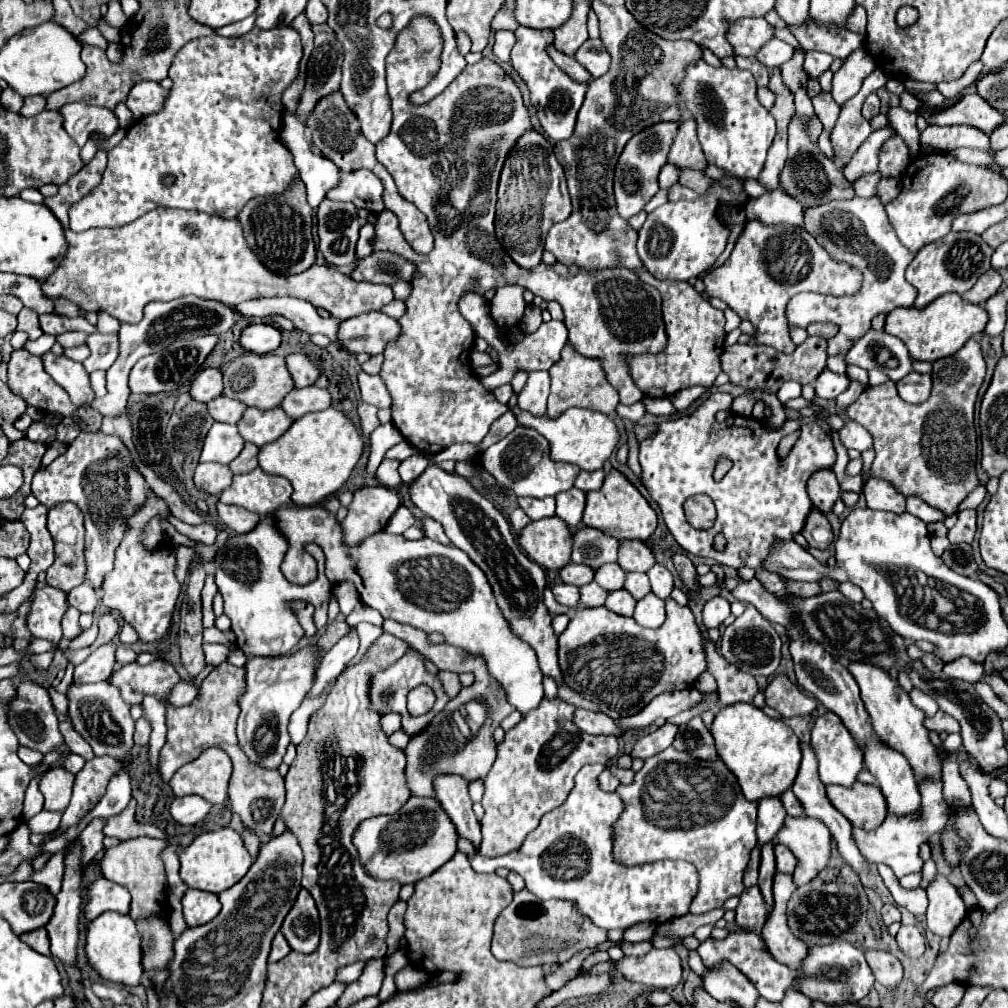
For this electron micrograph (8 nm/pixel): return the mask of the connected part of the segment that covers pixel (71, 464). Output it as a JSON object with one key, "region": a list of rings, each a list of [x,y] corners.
{"region":[[[82,432],[74,442],[70,442],[62,456],[36,472],[32,494],[46,508],[70,500],[84,512],[86,532],[92,534],[92,588],[100,590],[106,574],[114,568],[114,552],[124,540],[128,518],[136,514],[136,508],[142,508],[148,494],[148,484],[134,468],[122,440],[118,436]]]}

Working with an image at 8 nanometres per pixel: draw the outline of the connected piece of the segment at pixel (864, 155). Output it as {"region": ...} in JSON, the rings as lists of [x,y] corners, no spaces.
{"region":[[[874,130],[868,136],[868,140],[864,140],[864,144],[854,152],[850,162],[842,170],[844,178],[850,184],[854,184],[860,176],[876,172],[876,168],[878,168],[878,148],[890,136],[892,136],[892,130]]]}

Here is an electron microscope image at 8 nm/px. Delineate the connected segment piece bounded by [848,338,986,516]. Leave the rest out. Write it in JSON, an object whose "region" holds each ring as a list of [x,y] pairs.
{"region":[[[970,338],[956,354],[948,358],[940,358],[934,362],[932,370],[932,394],[922,404],[904,402],[894,382],[886,382],[880,386],[868,386],[860,398],[848,408],[848,416],[862,424],[874,438],[876,458],[870,468],[870,478],[882,478],[896,488],[896,492],[906,498],[916,496],[930,504],[932,508],[940,508],[946,516],[956,514],[956,506],[978,486],[976,478],[976,430],[974,430],[974,402],[978,388],[982,386],[986,374],[986,362],[976,338]]]}

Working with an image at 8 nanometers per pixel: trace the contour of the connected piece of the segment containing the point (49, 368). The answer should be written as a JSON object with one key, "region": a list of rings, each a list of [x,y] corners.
{"region":[[[52,352],[44,354],[42,360],[44,360],[46,372],[70,394],[70,400],[74,402],[74,406],[78,406],[78,408],[92,406],[96,394],[90,386],[90,376],[82,364],[66,358],[66,356],[58,358]]]}

